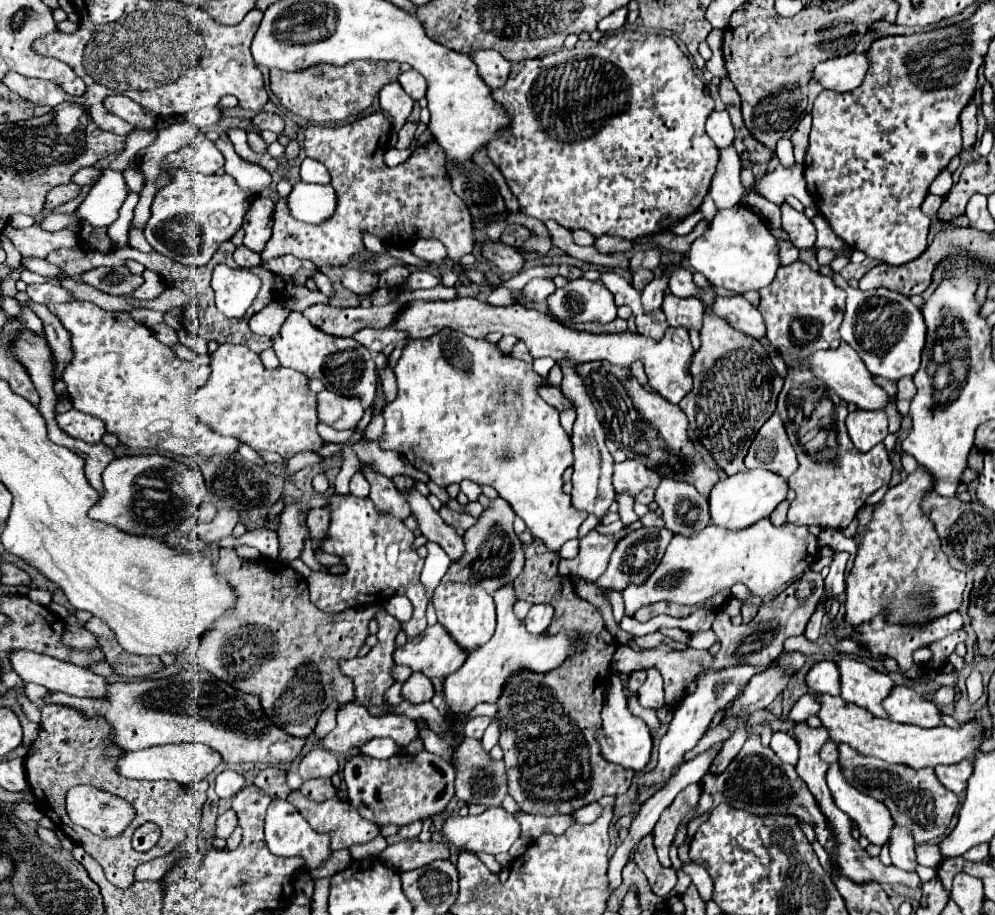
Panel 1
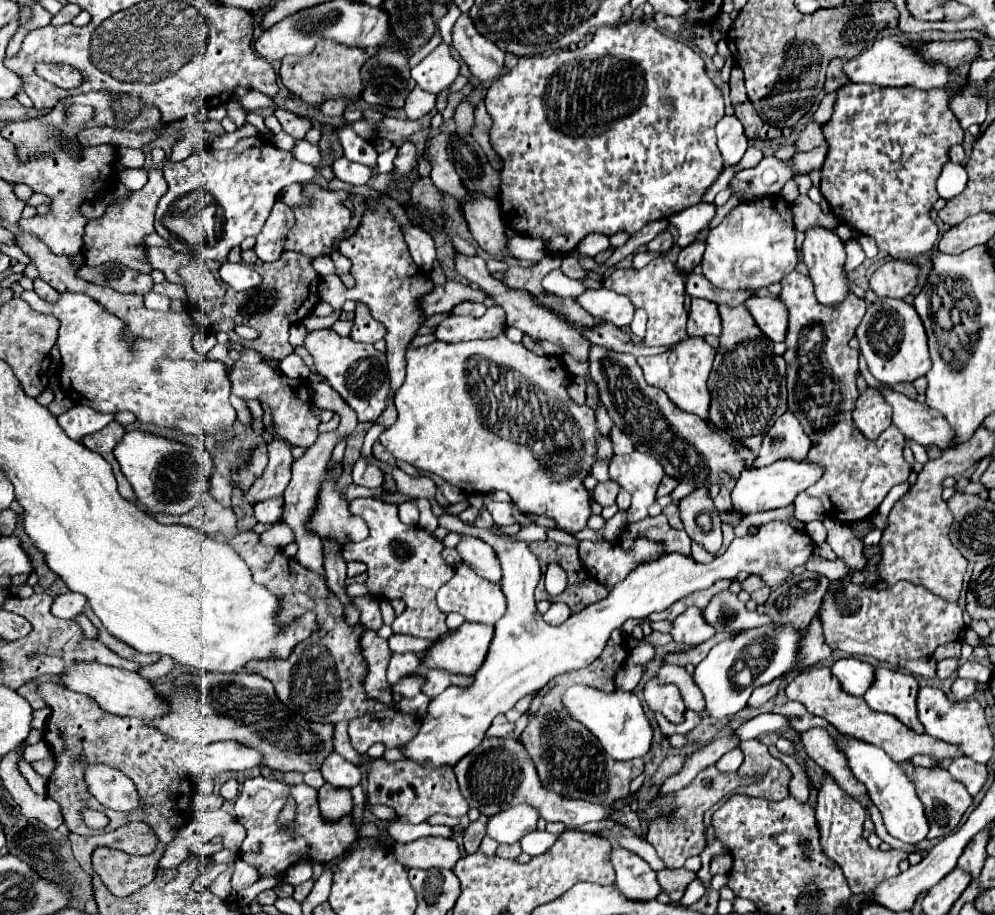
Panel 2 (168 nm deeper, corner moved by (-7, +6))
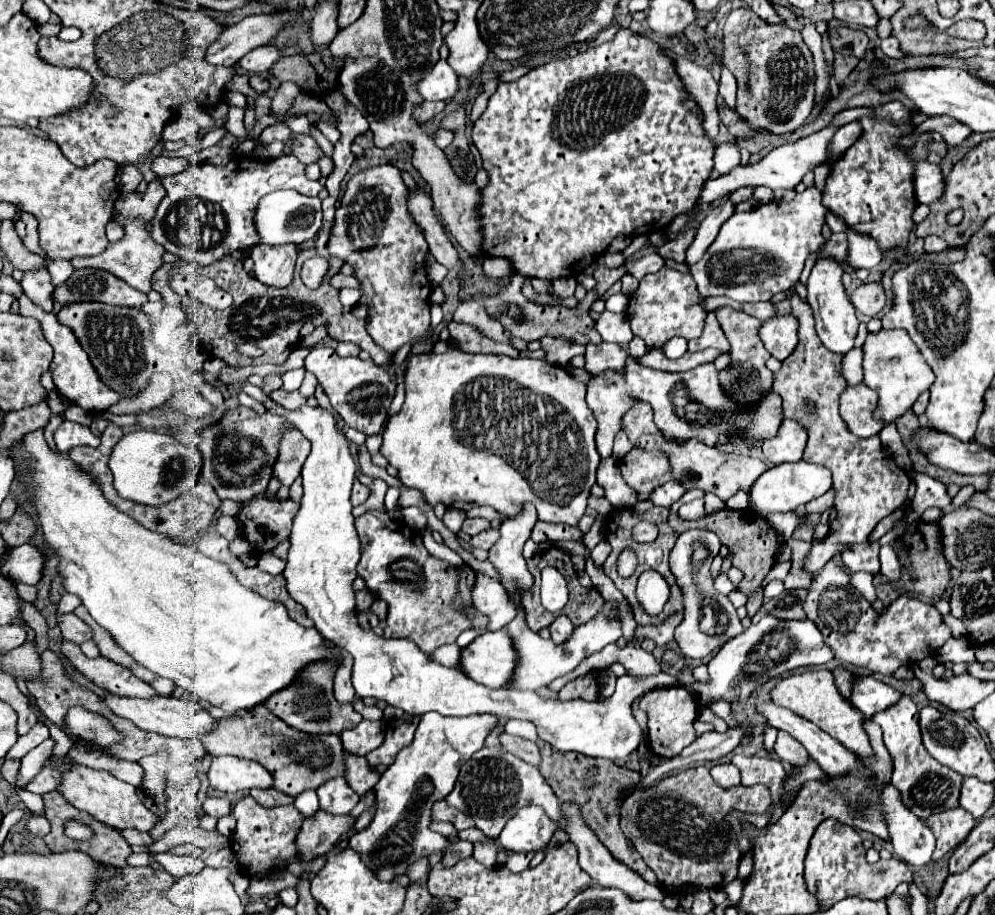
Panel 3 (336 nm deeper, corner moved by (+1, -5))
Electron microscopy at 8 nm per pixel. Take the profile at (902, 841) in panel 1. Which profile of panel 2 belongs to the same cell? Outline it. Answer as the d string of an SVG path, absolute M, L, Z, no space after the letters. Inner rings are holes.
M835 737L835 741L837 741L837 747L847 755L853 775L861 783L865 783L873 803L881 811L881 817L885 821L889 835L893 835L895 839L899 839L903 843L911 843L911 845L917 845L919 841L923 841L929 831L923 803L915 795L913 781L909 777L905 777L905 773L899 769L899 765L895 761L891 761L883 749L877 749L875 745L869 745L865 741L857 741L853 737L847 737L847 739Z

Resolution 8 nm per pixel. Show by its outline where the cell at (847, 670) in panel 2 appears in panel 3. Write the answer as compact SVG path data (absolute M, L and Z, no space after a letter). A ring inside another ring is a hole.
M859 676L851 694L853 706L859 708L867 718L875 716L877 712L883 712L885 708L891 708L899 698L901 692L873 676Z

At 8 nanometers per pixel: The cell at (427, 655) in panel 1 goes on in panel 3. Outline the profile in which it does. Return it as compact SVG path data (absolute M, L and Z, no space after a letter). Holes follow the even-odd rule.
M485 632L463 650L461 670L487 688L507 688L517 668L517 652L509 632Z

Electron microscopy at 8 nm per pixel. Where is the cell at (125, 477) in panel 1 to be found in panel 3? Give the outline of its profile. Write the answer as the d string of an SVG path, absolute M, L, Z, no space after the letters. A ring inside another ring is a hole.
M137 430L125 434L113 448L109 470L113 474L113 486L121 498L137 504L159 506L193 490L201 474L201 452L197 446L185 446L173 436L155 430Z

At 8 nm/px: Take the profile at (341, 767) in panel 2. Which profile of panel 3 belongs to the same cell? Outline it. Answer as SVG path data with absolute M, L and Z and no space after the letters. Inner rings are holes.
M333 778L325 782L321 788L317 788L317 796L321 800L321 808L335 816L349 814L359 802L359 796L349 788L345 778Z

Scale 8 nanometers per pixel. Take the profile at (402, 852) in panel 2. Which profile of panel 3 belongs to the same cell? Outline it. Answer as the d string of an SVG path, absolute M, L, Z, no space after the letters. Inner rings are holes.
M421 858L413 864L409 864L409 870L407 870L407 876L411 882L415 880L425 880L429 876L429 866L427 866L427 858Z

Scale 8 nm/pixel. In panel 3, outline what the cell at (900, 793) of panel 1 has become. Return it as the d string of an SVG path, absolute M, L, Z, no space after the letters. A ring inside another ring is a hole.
M953 808L931 816L927 820L927 826L933 830L937 838L937 850L933 854L933 860L939 860L969 836L969 832L975 826L975 820L963 808Z

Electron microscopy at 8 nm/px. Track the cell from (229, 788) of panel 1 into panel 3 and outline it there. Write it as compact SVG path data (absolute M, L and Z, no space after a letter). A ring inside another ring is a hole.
M205 798L203 812L213 818L227 816L231 812L231 802L229 802L229 798Z

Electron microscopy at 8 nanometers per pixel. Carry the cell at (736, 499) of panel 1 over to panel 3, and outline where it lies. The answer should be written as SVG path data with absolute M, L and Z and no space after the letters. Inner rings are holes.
M801 460L795 464L773 466L765 474L761 474L751 488L749 500L753 502L753 510L757 516L767 516L771 512L793 512L799 506L805 506L809 500L823 496L831 486L833 486L833 478L829 468Z

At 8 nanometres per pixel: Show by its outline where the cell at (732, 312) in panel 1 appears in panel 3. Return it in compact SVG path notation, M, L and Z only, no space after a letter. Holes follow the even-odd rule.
M775 316L759 328L759 336L773 358L785 360L797 346L797 318L795 316Z

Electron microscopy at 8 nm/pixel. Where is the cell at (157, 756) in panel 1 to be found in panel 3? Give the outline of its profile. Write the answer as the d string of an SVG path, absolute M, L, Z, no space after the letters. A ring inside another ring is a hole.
M217 756L209 768L209 784L221 792L239 792L261 788L273 788L273 776L267 768L257 762L235 758L235 756Z

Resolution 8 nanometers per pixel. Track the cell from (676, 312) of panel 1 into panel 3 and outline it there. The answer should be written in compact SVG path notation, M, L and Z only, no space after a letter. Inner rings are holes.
M713 312L705 320L703 334L697 340L689 342L689 352L699 352L699 350L705 350L705 348L719 348L723 352L729 350L729 340L725 338L725 334L723 334Z

